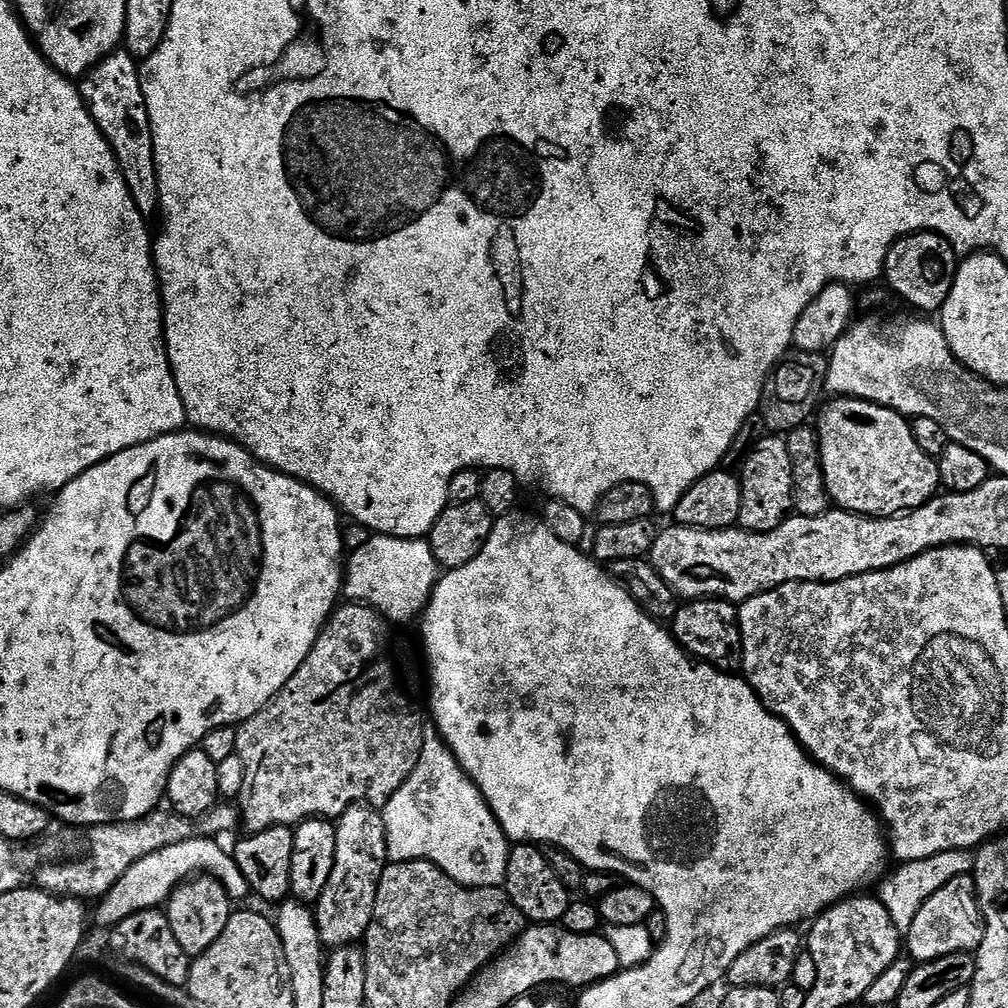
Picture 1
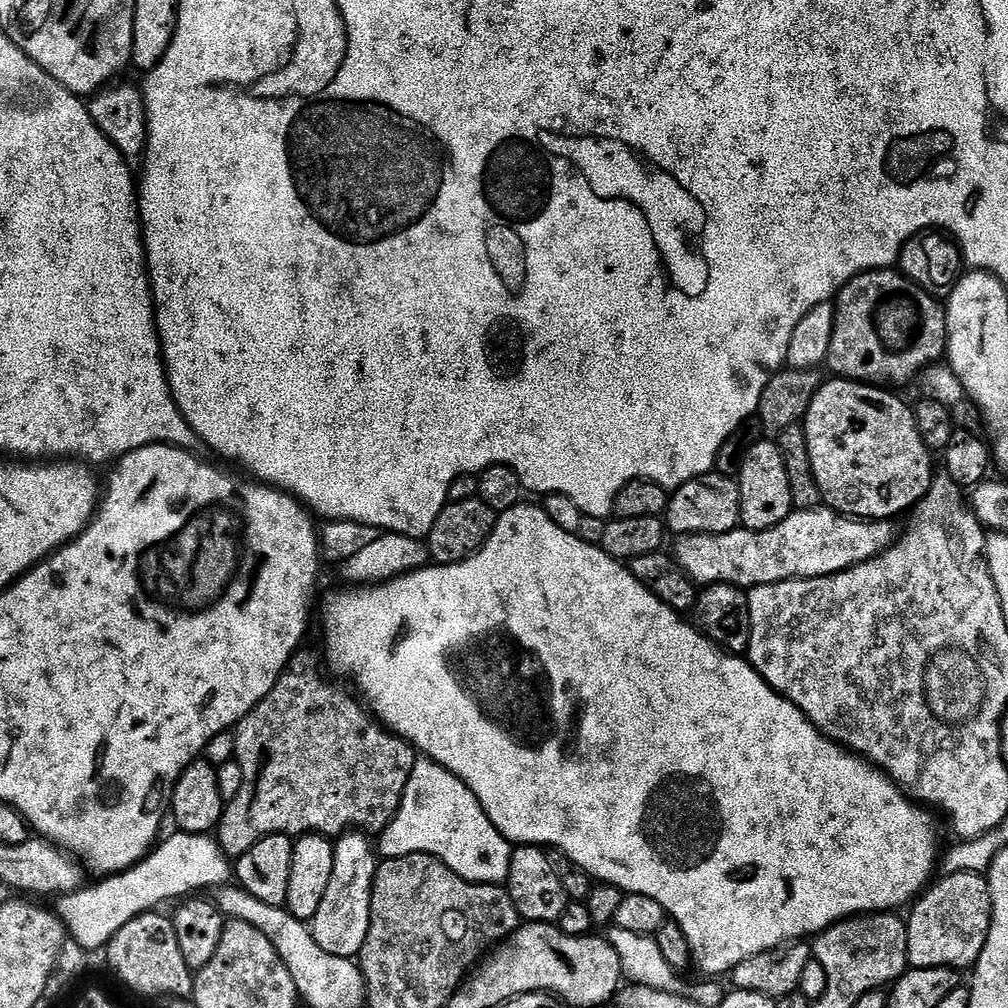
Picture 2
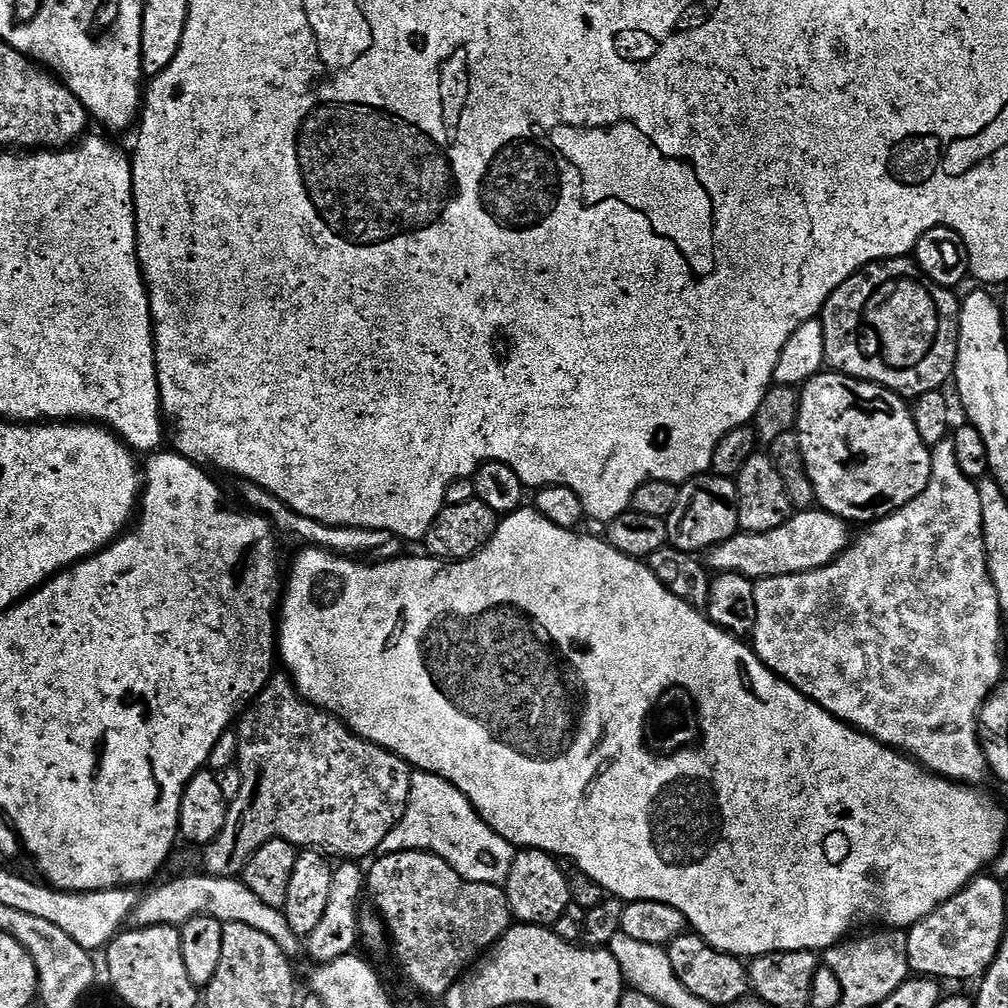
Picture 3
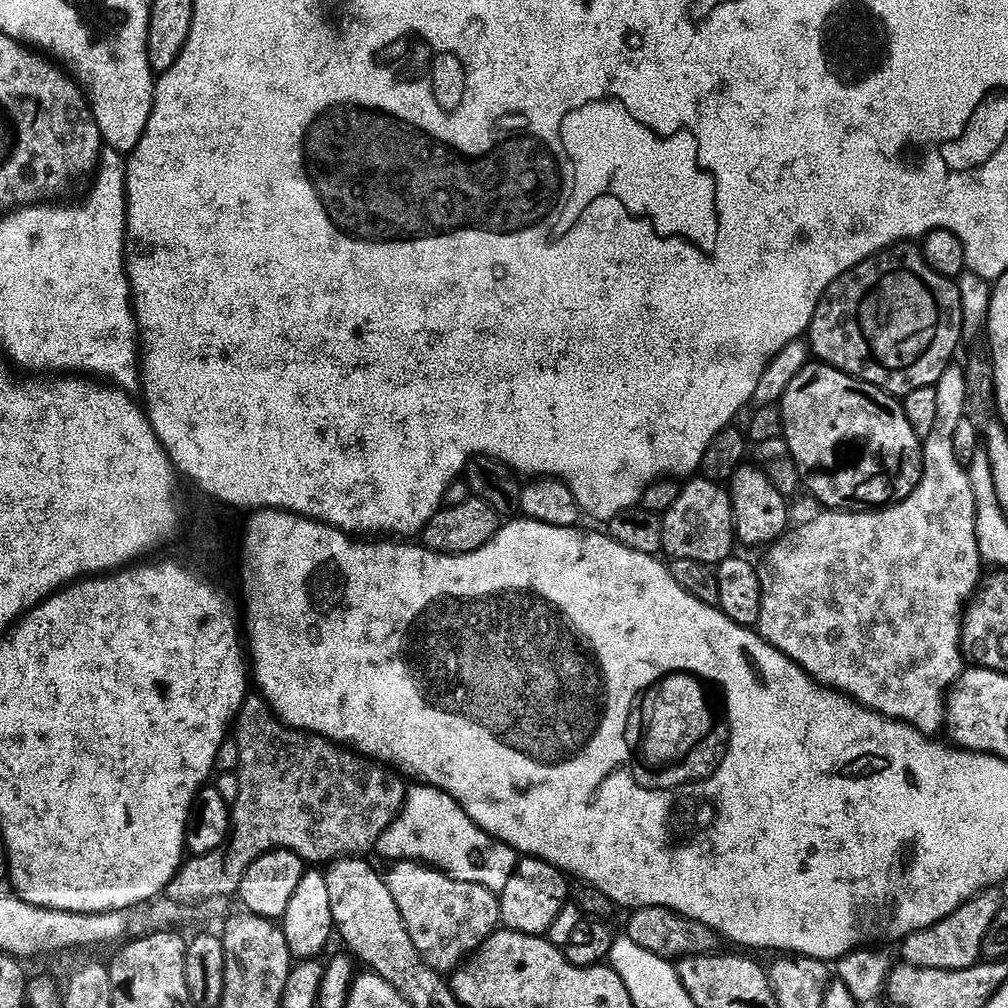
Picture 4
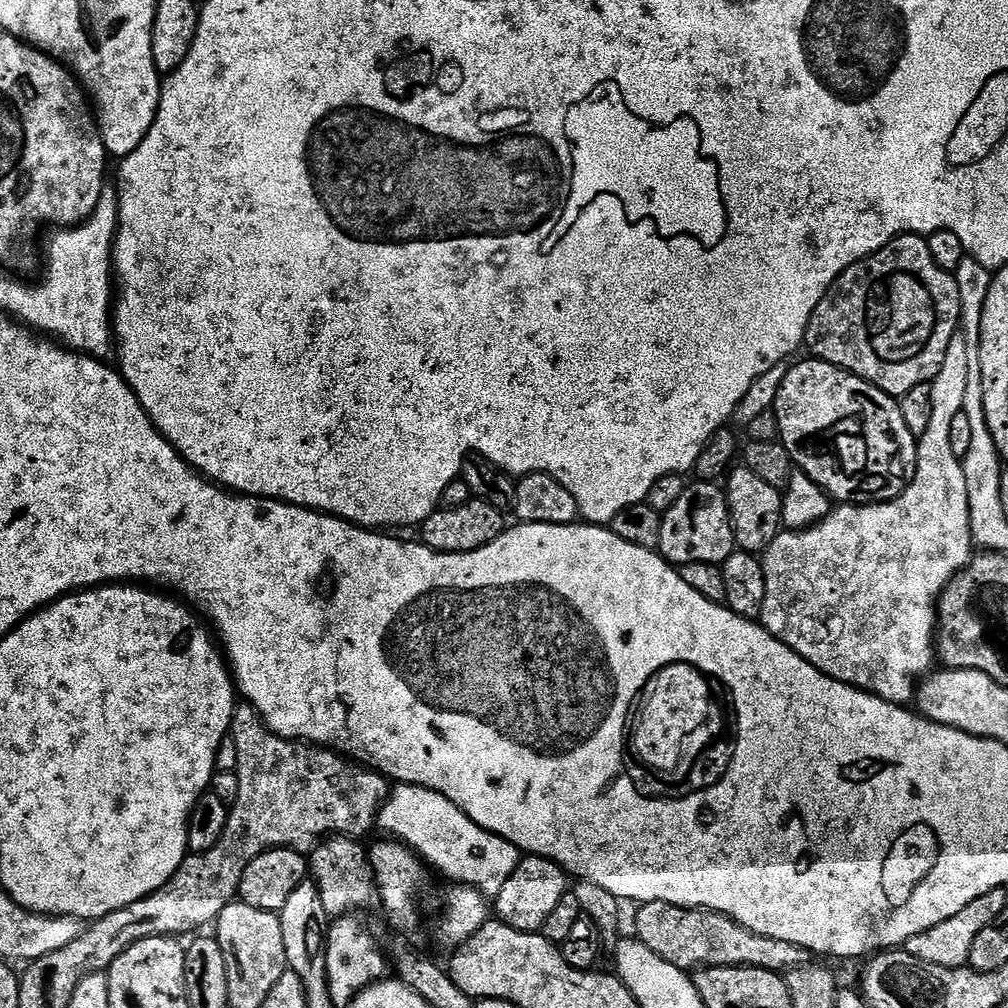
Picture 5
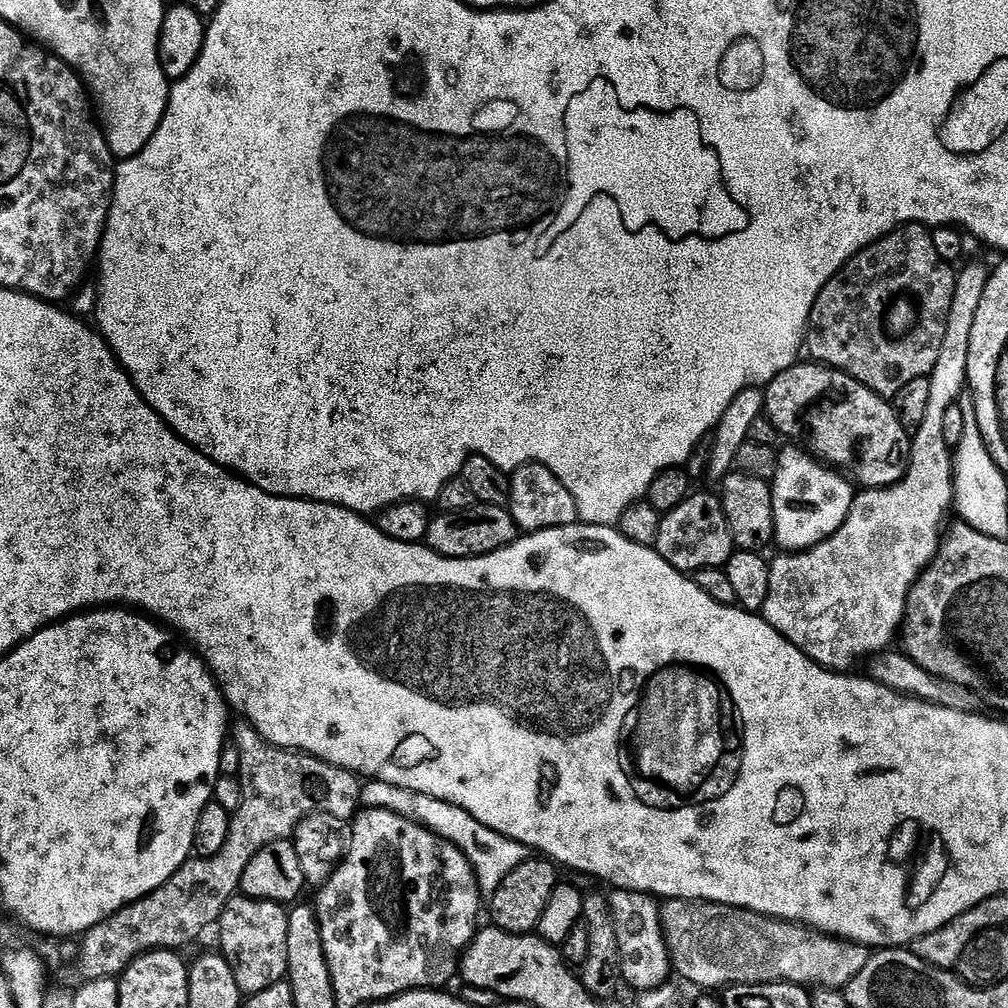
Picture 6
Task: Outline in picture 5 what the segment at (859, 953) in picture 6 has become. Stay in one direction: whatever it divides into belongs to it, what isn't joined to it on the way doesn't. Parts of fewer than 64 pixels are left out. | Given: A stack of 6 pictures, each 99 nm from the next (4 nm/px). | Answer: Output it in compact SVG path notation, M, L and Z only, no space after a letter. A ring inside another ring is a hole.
M666 902L641 904L636 911L635 939L654 950L658 958L685 970L697 966L765 968L766 971L783 973L785 969L799 968L809 963L809 953L790 942L778 942L774 938L755 936L741 924L718 912L679 908Z

